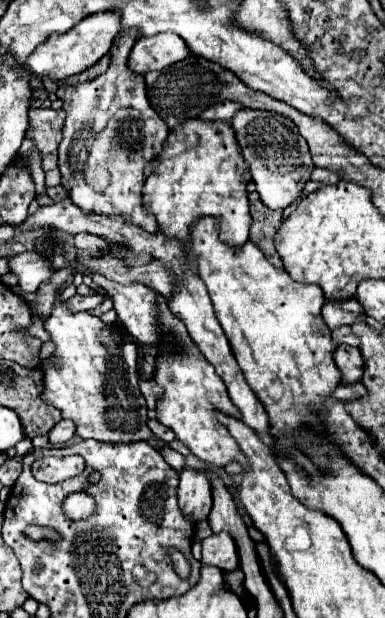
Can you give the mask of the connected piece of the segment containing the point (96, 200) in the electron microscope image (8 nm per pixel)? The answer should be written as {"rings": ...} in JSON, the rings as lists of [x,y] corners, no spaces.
{"rings":[[[132,29],[120,31],[110,49],[112,61],[104,75],[74,87],[58,87],[58,99],[66,111],[64,139],[58,147],[58,167],[68,197],[80,209],[96,215],[124,217],[148,233],[156,233],[156,221],[148,217],[142,207],[144,169],[150,159],[162,153],[170,131],[148,103],[144,77],[130,73],[126,67],[128,53],[136,39],[138,33]]]}

